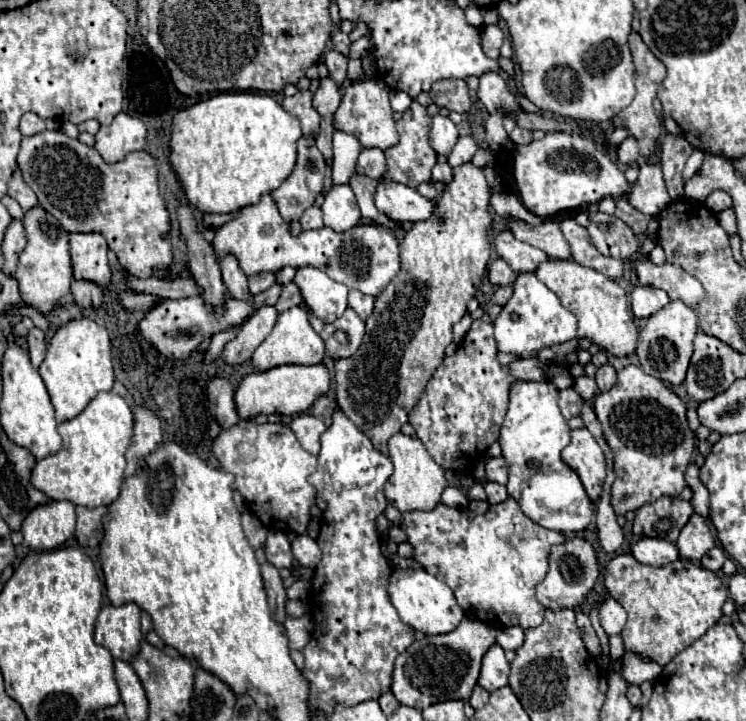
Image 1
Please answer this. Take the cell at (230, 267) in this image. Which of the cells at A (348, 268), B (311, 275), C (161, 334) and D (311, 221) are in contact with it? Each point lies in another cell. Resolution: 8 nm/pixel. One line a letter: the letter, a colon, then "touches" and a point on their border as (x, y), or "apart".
A: touches (237, 263)
B: apart
C: touches (242, 300)
D: apart

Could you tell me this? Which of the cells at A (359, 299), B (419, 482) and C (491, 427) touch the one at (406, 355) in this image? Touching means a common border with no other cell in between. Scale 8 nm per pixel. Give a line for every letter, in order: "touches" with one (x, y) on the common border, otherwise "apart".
A: touches (372, 310)
B: touches (387, 443)
C: touches (424, 389)

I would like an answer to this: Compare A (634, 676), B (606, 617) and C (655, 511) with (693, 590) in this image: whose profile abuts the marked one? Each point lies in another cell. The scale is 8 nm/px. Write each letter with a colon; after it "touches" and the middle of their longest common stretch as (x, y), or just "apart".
A: touches (646, 657)
B: touches (624, 609)
C: apart

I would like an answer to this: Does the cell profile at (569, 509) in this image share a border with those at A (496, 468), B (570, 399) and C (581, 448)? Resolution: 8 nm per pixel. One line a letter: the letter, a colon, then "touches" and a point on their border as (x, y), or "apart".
A: touches (507, 469)
B: touches (559, 407)
C: touches (575, 471)

